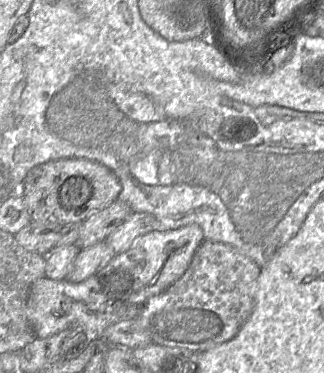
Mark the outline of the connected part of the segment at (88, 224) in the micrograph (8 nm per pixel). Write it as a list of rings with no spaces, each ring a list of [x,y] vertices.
[[[116,200],[107,208],[91,215],[81,223],[81,229],[76,245],[85,249],[104,241],[120,224],[132,214],[130,206]]]

